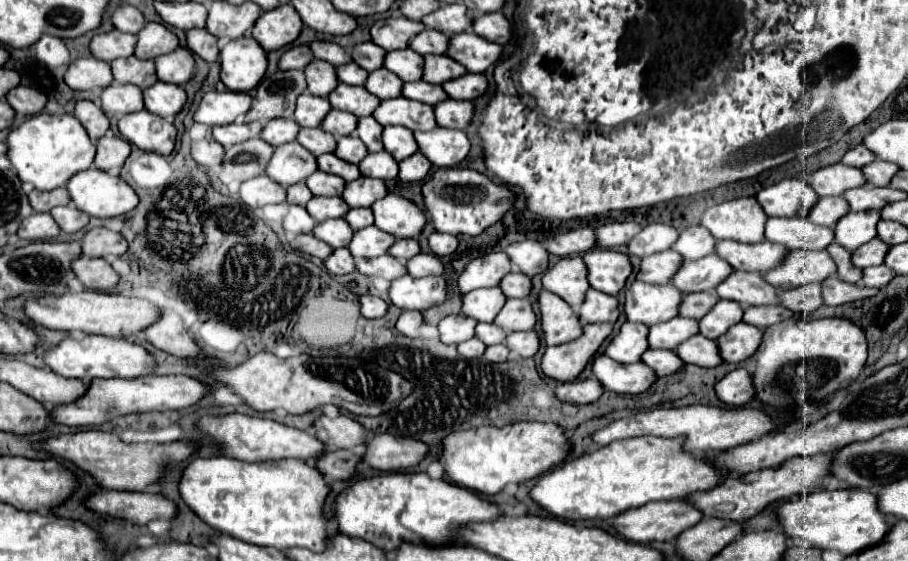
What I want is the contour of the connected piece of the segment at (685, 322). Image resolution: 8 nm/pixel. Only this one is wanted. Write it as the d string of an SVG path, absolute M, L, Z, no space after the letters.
M676 316L676 318L668 320L668 322L654 324L650 328L648 342L650 342L650 348L668 348L668 350L674 350L680 342L688 340L694 334L698 334L698 322L690 320L690 318Z

